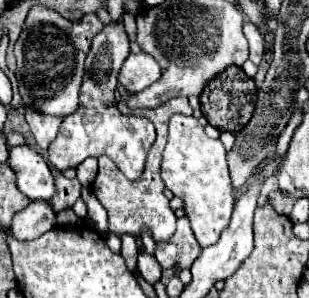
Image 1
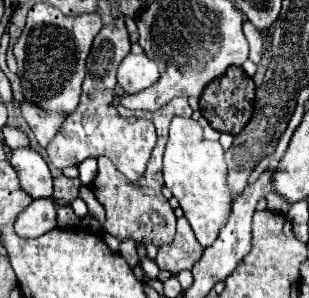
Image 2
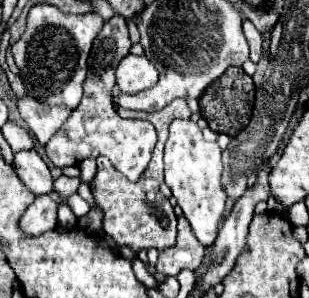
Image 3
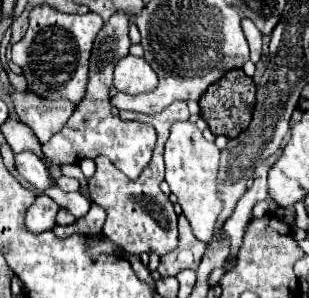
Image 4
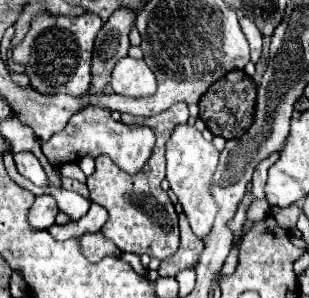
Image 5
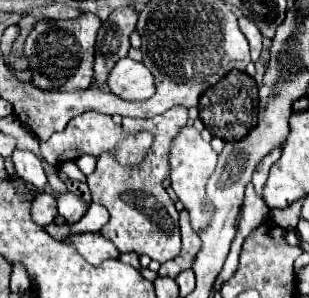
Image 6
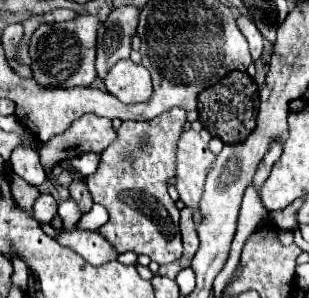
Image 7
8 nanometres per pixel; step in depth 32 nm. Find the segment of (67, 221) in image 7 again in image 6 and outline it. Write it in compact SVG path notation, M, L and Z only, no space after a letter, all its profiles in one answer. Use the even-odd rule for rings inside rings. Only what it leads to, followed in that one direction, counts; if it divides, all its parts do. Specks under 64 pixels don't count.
M72 192L56 194L56 202L58 202L58 214L64 216L66 222L78 222L88 210L88 204Z

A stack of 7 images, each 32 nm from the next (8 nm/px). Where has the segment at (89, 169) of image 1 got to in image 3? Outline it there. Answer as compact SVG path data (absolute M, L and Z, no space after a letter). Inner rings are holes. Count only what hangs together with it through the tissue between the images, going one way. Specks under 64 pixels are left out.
M82 160L78 168L80 168L80 180L86 184L92 180L92 176L96 176L96 160Z

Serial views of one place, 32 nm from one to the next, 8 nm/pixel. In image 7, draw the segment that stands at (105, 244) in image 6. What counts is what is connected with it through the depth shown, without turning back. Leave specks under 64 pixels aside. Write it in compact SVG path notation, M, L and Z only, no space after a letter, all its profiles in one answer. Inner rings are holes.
M70 230L62 232L58 238L60 244L76 250L80 256L84 256L92 266L100 266L108 260L116 260L118 252L114 246L102 238L98 232L82 232L82 230Z

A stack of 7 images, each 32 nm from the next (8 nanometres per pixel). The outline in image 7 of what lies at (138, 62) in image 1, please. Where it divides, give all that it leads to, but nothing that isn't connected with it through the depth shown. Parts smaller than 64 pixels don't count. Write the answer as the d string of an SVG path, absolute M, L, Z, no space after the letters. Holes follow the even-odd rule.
M130 58L116 62L104 78L106 90L122 102L144 102L152 96L152 76L142 64L134 64Z

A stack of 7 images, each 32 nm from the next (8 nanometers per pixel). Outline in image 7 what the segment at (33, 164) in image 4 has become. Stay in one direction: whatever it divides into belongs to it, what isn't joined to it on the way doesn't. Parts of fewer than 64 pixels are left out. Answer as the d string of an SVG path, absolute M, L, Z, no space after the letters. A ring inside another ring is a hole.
M18 146L18 148L12 150L10 162L12 162L14 174L18 174L20 178L24 178L28 184L40 186L40 184L46 182L46 172L44 172L44 168L40 164L40 158L38 158L36 150Z

